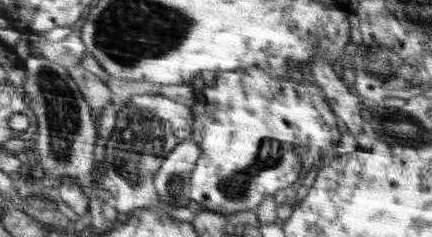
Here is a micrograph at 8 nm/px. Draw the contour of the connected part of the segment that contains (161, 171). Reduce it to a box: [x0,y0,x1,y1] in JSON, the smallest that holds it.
[154,137,201,208]

